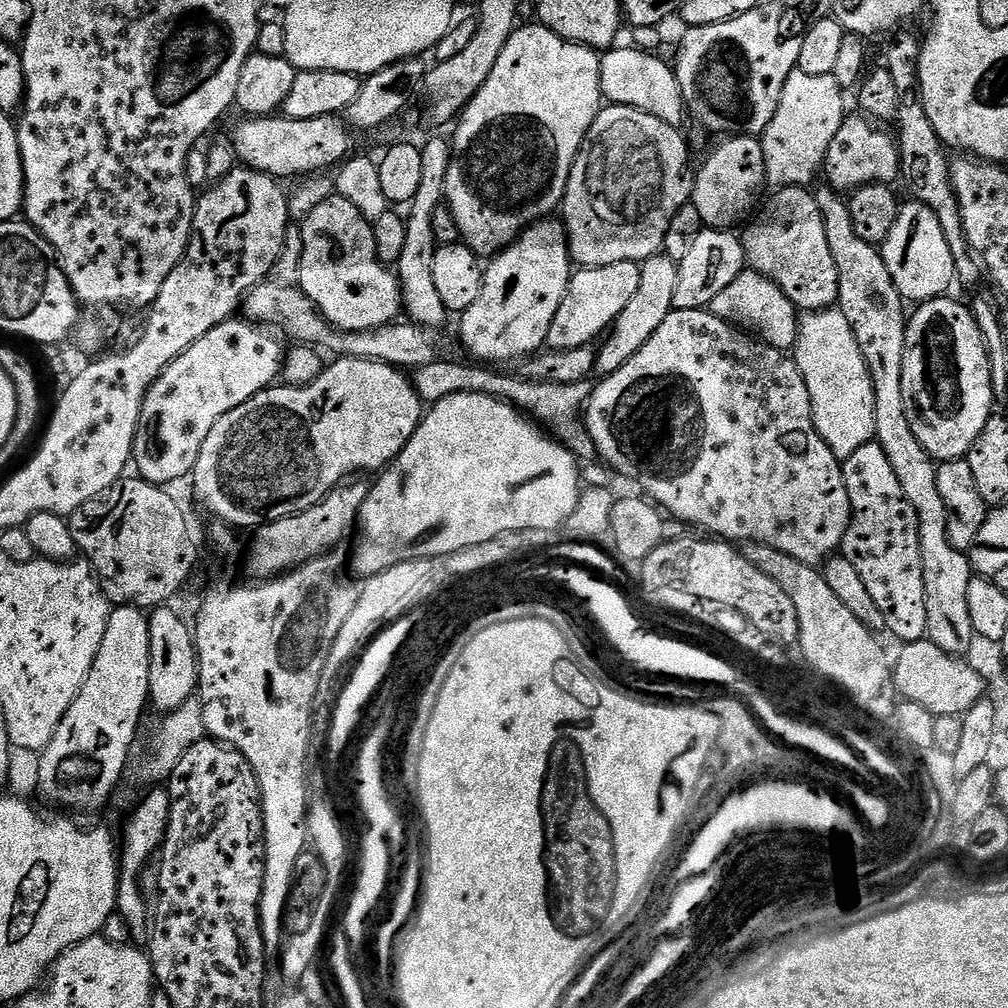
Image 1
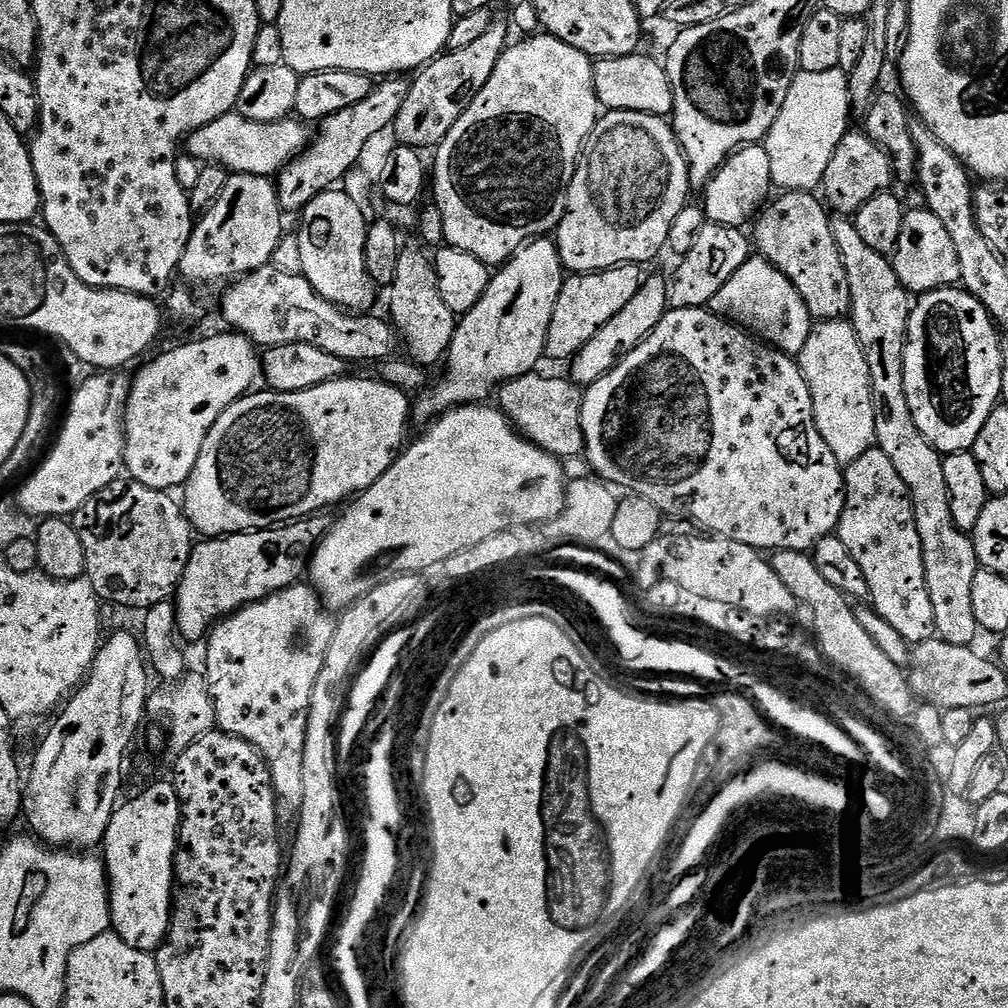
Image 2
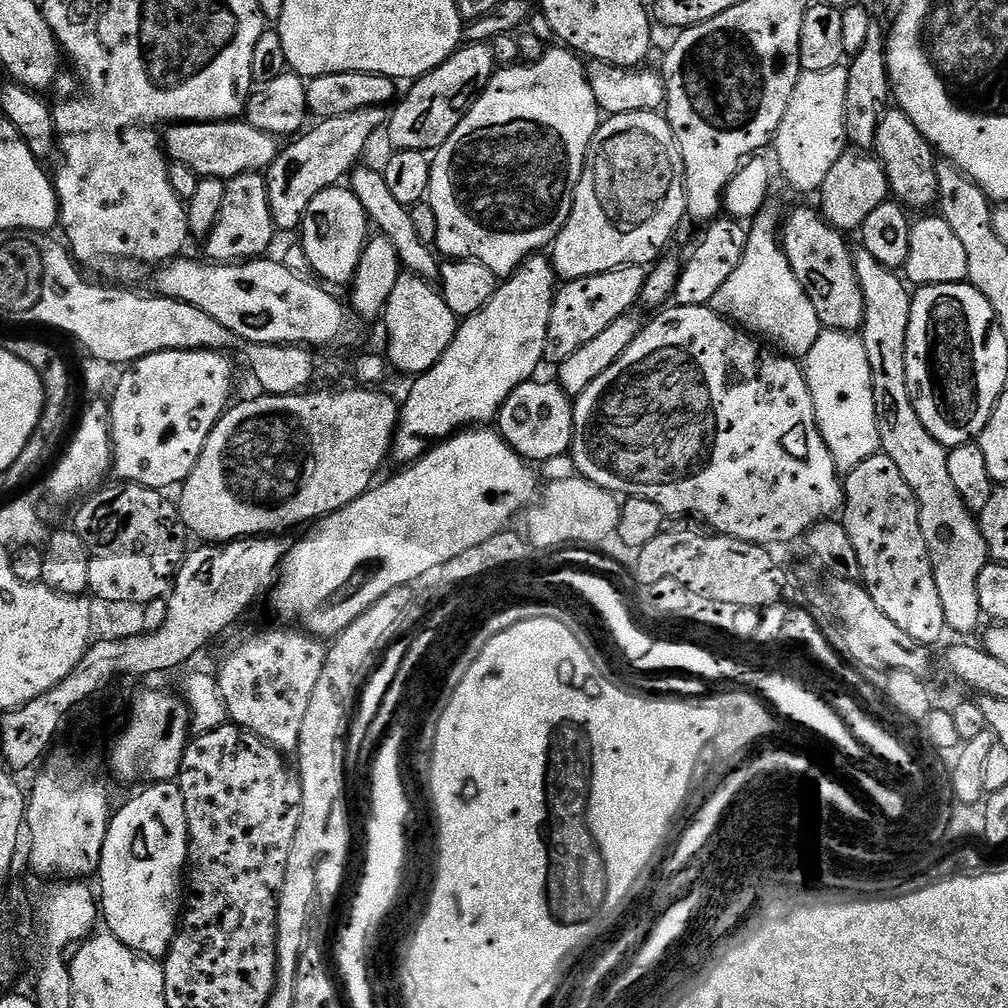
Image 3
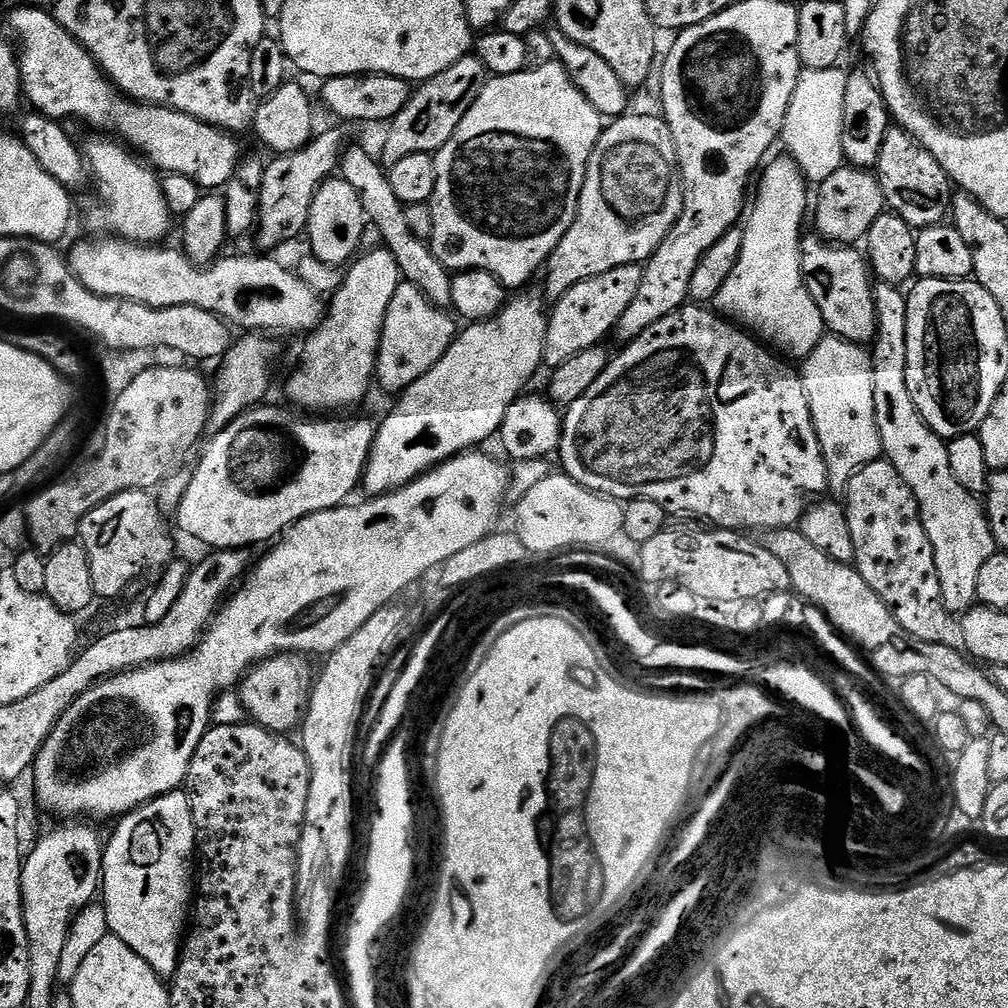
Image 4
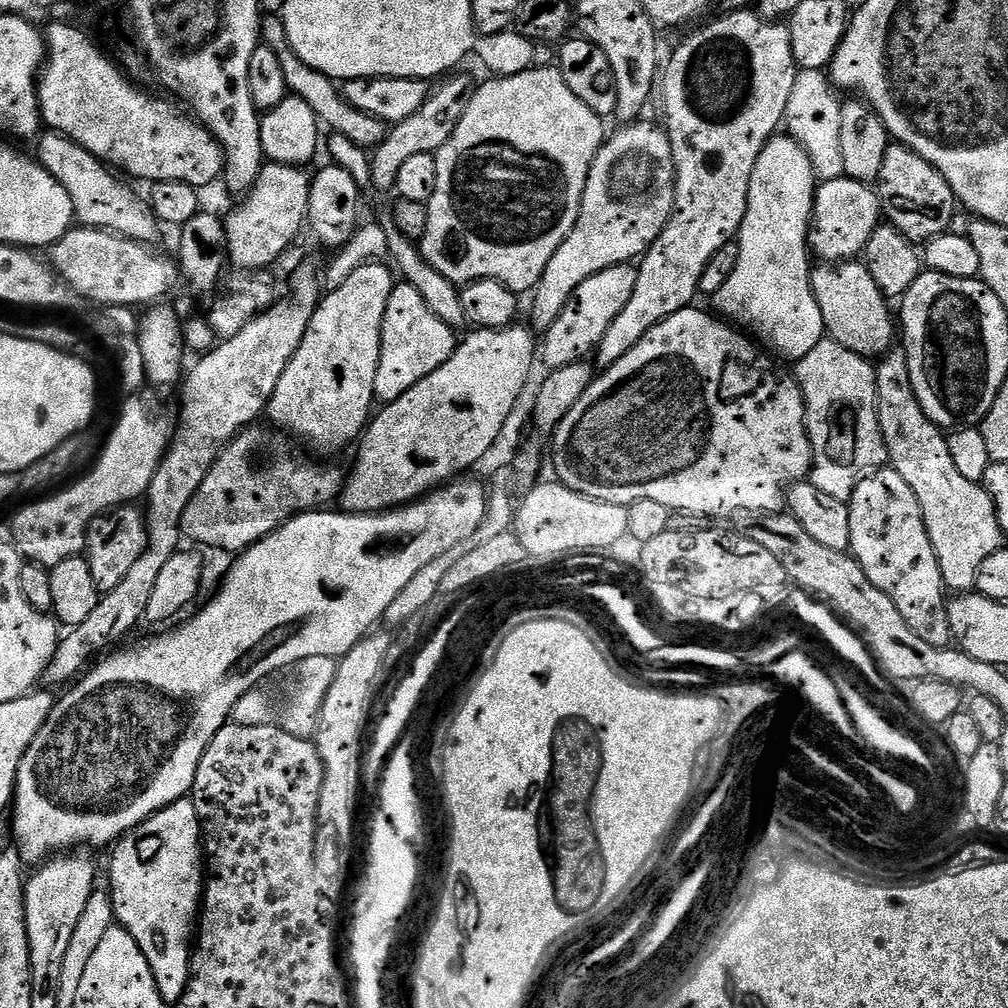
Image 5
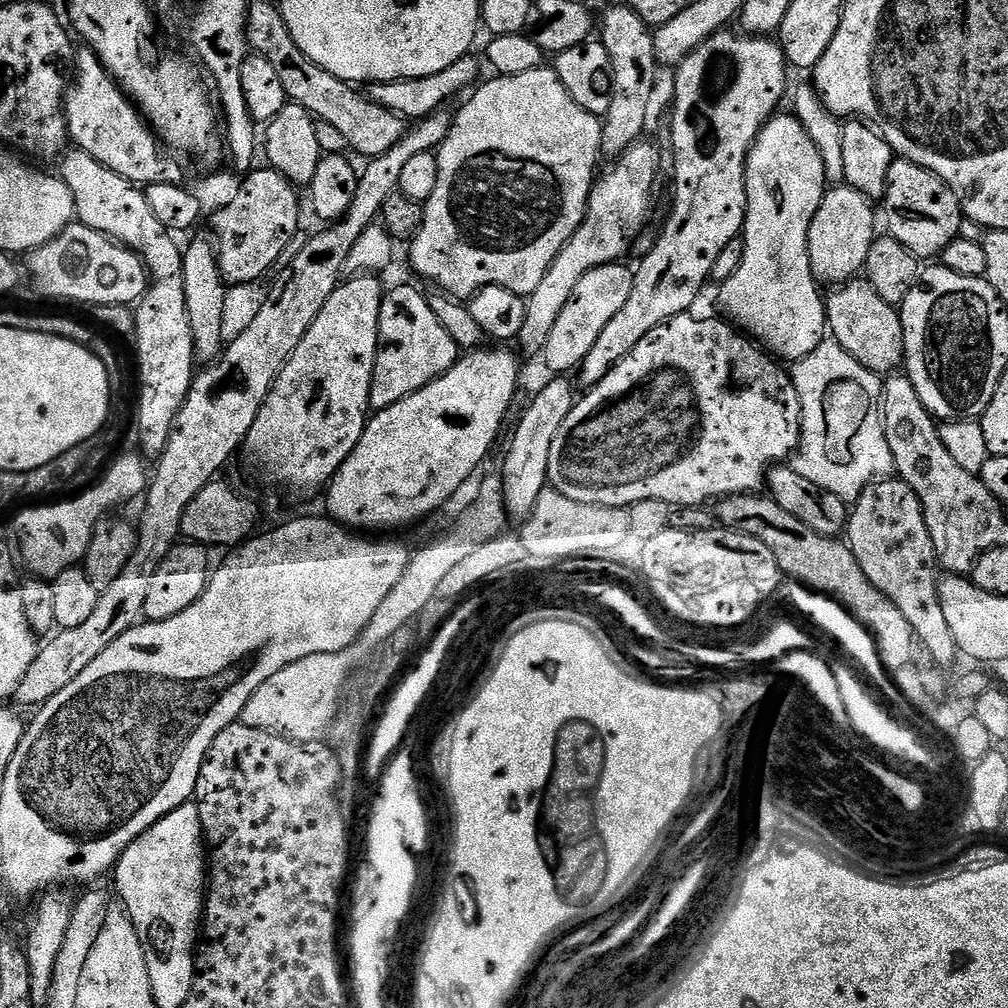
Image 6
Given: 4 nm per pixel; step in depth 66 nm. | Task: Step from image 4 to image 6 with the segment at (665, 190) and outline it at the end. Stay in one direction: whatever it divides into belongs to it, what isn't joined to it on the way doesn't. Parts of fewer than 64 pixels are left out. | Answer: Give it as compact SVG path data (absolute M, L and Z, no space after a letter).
M637 142L620 153L613 168L599 173L592 185L588 199L588 209L578 230L566 242L566 246L554 258L550 270L546 270L542 282L527 296L526 323L522 325L518 337L519 351L528 356L539 357L544 351L550 333L554 331L554 322L558 314L570 302L574 286L598 266L617 263L630 245L639 240L648 219L652 216L652 207L656 204L656 183L660 180L660 152L652 144Z

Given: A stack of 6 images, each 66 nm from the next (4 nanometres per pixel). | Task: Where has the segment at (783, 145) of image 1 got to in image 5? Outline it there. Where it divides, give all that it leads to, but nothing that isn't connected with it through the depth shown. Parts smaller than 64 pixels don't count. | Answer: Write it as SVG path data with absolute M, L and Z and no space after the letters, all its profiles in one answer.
M806 68L797 71L795 84L787 102L785 125L789 135L795 137L807 151L812 166L821 181L844 175L839 131L842 128L841 99L829 75L823 69Z

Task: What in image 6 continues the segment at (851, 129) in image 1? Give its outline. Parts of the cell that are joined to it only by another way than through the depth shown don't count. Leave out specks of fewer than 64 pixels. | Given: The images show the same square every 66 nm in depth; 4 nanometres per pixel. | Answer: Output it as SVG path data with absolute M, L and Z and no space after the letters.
M832 186L825 191L808 231L810 266L821 285L847 284L863 273L866 254L870 254L870 246L878 238L876 212L872 208L873 201L853 188Z

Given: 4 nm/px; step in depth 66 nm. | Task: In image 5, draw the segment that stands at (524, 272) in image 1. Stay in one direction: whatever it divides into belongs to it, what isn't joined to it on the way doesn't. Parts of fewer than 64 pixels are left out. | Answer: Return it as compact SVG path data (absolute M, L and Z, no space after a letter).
M520 327L477 328L469 331L469 336L457 343L454 354L442 362L434 374L422 378L418 386L410 386L402 398L383 405L371 417L358 444L360 453L356 456L356 465L352 473L347 473L344 482L343 511L386 512L410 504L467 473L464 471L474 467L495 446L496 439L503 434L532 376L532 363L538 360L537 337L531 327Z

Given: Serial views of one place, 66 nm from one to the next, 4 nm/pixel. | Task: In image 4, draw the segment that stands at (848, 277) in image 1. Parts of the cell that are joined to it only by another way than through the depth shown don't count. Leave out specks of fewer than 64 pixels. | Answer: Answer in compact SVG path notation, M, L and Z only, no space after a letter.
M877 283L872 289L878 326L876 338L870 345L872 357L872 373L874 374L874 414L878 422L880 447L883 455L902 474L906 486L914 494L920 507L922 526L926 526L926 534L930 538L930 546L934 546L934 566L938 566L938 582L942 582L942 598L946 602L946 610L950 614L963 614L977 603L978 570L982 570L985 562L996 555L998 549L988 514L983 503L966 486L954 478L954 470L950 470L950 454L947 443L922 418L918 406L914 406L914 398L910 398L910 386L906 386L906 310L907 295L895 284Z

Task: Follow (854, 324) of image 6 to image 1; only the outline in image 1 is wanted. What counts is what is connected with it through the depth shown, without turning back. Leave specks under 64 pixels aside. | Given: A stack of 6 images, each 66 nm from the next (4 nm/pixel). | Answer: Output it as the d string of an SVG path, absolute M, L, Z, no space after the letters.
M781 187L772 192L768 205L751 217L752 225L742 232L744 258L749 269L770 278L797 309L821 312L840 299L840 271L830 254L822 210L808 191L807 187Z

